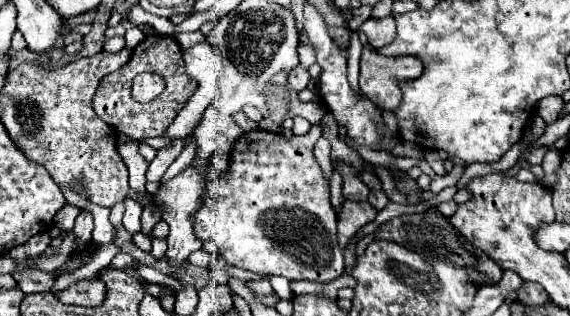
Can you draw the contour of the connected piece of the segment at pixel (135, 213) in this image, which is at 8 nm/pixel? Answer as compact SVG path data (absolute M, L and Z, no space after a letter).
M131 198L125 200L125 206L127 206L127 210L125 210L125 216L123 216L123 226L133 236L133 234L137 234L141 230L141 212L143 212L143 206L139 206Z

